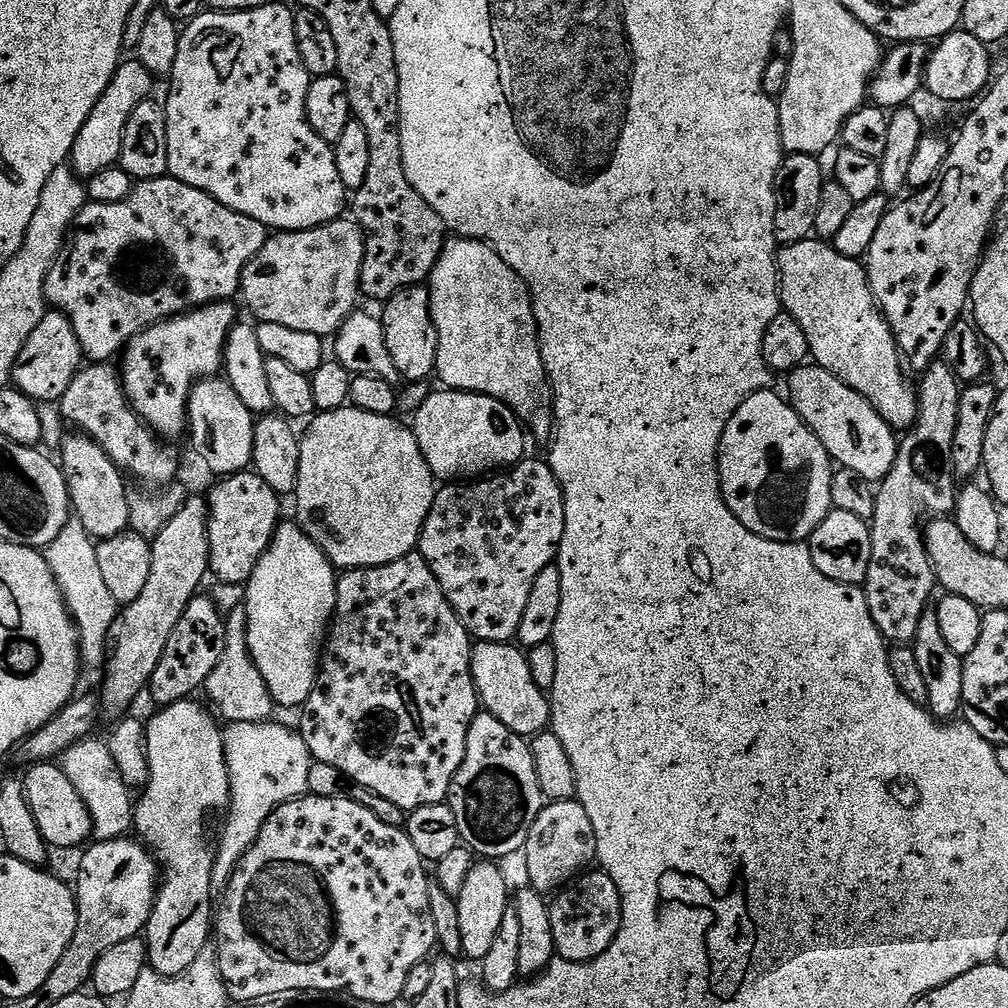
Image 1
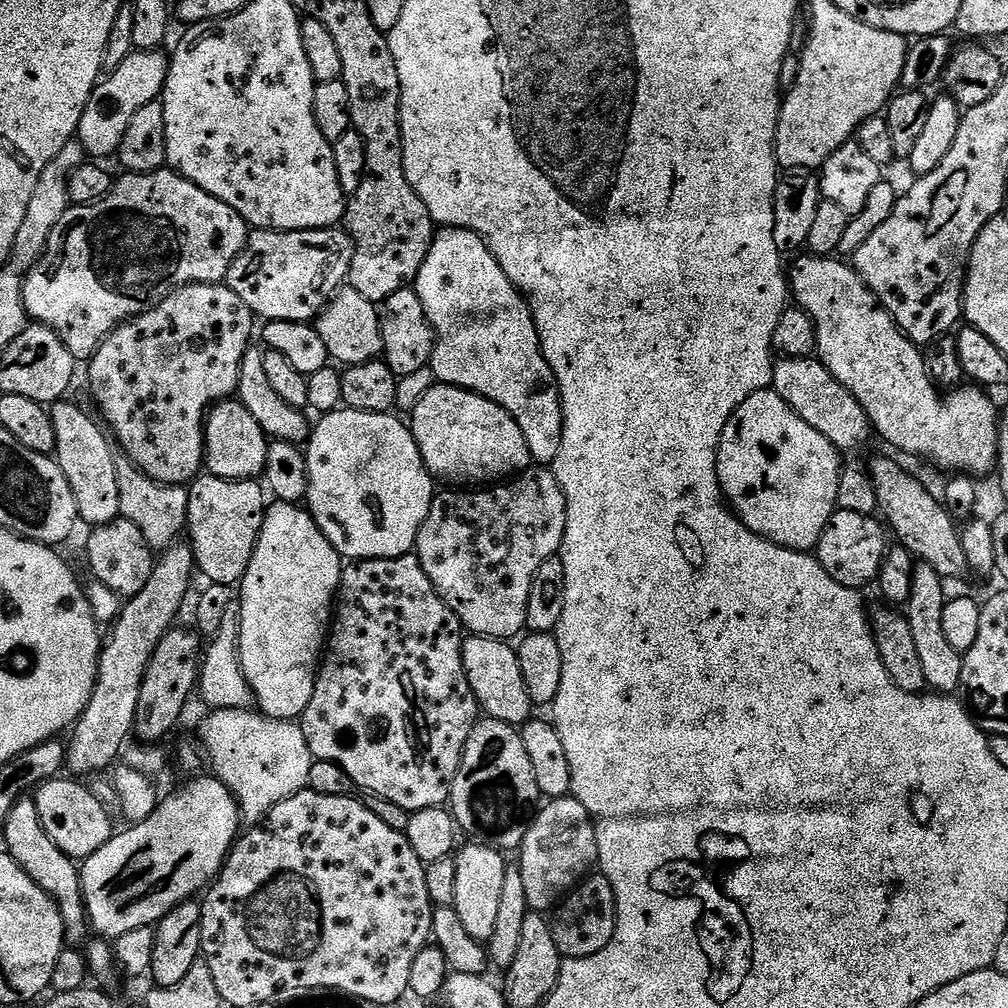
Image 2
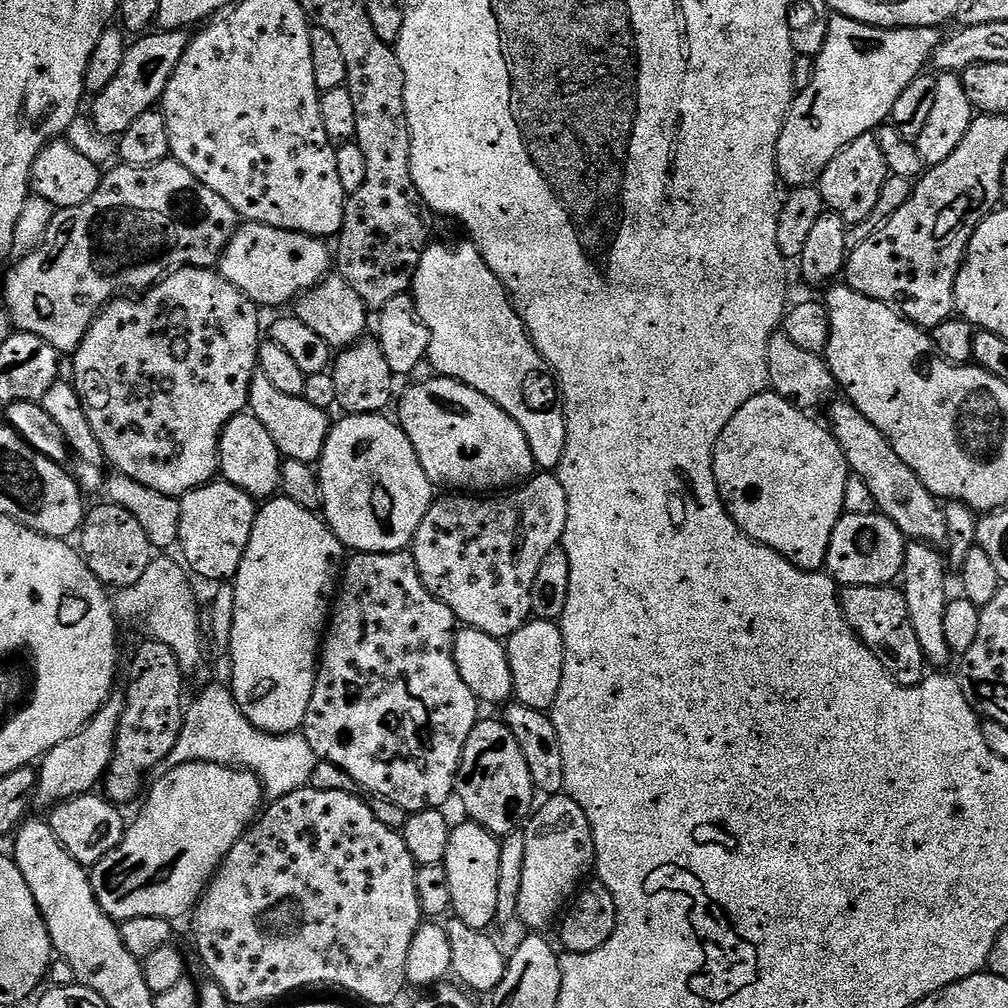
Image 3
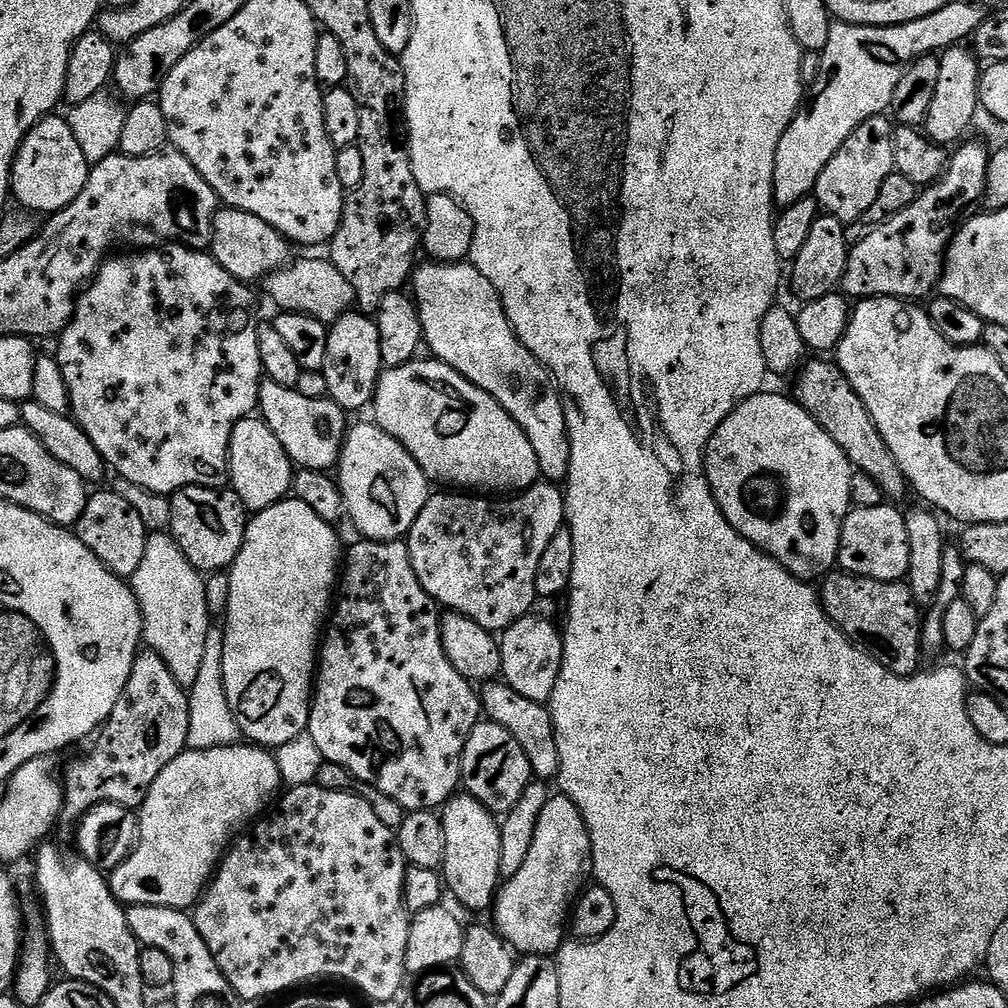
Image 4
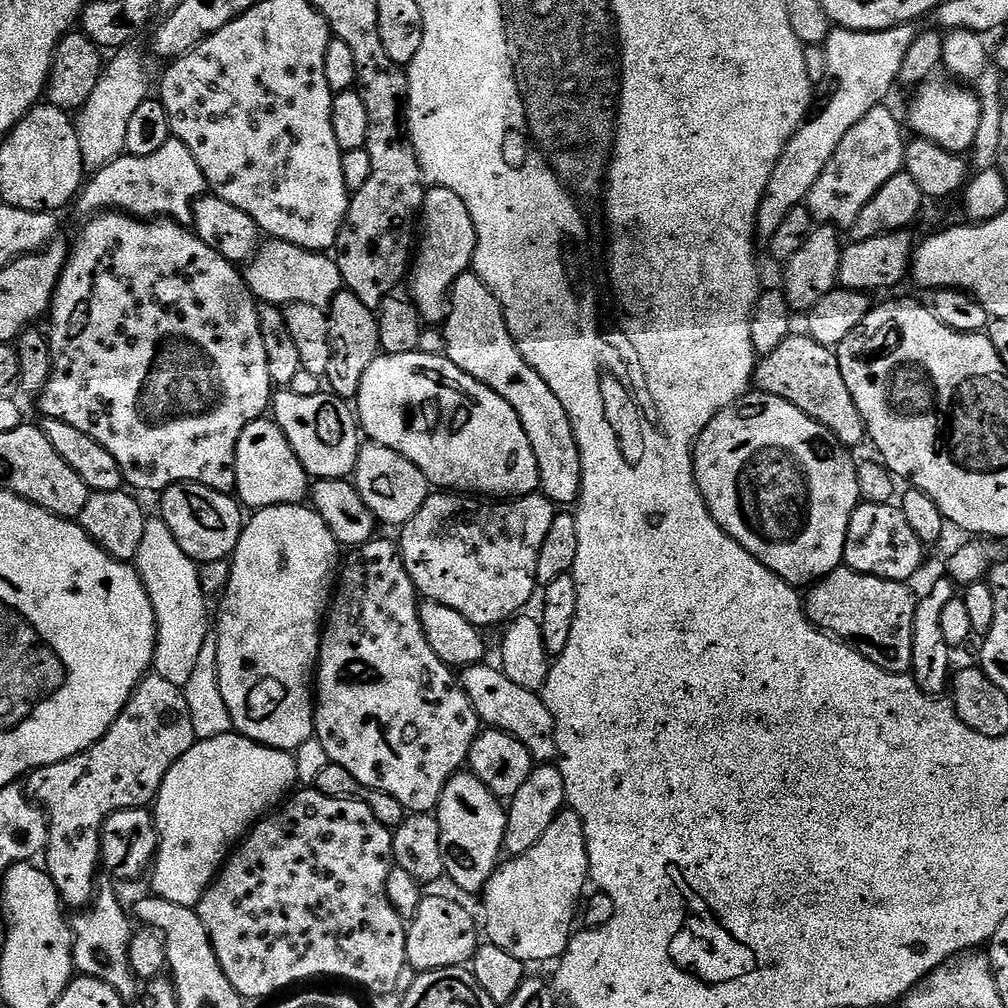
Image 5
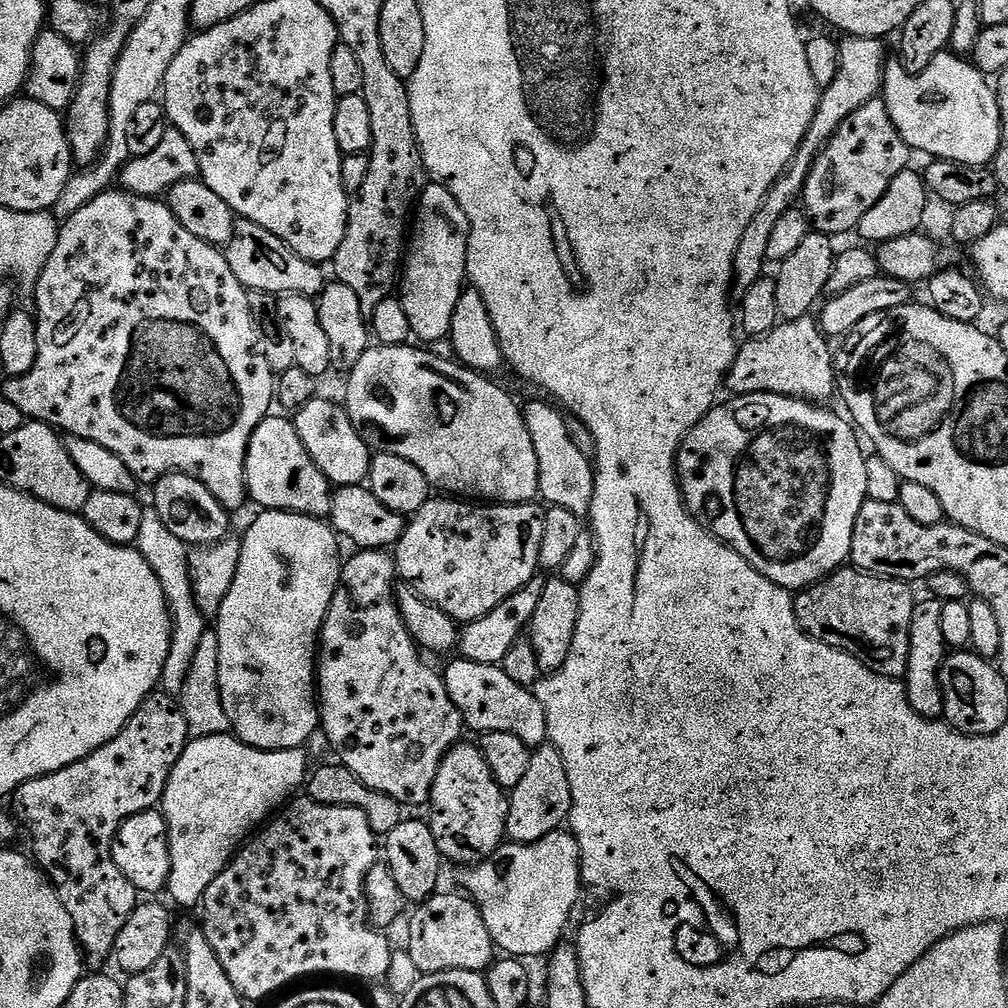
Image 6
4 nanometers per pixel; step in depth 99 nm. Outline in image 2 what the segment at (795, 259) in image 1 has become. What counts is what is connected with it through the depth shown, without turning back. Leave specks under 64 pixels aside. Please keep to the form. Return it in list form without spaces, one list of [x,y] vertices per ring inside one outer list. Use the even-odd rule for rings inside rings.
[[[811,254],[801,255],[800,258],[801,260],[796,264],[796,269],[793,272],[791,269],[790,272],[790,292],[795,303],[803,308],[814,322],[816,327],[816,356],[820,363],[826,366],[826,370],[830,370],[830,374],[834,374],[834,378],[838,378],[838,382],[842,382],[842,386],[846,390],[850,390],[850,394],[854,394],[854,398],[860,403],[864,413],[868,415],[868,421],[872,424],[875,435],[877,437],[880,435],[886,443],[893,444],[894,447],[901,448],[902,451],[909,452],[912,456],[921,456],[922,459],[929,460],[930,463],[937,464],[940,468],[945,468],[948,474],[967,474],[973,478],[981,478],[980,476],[986,475],[991,468],[993,471],[997,467],[1000,421],[998,411],[996,412],[996,404],[988,397],[991,395],[980,386],[967,386],[968,388],[960,386],[944,394],[944,397],[940,397],[942,395],[941,389],[933,382],[928,373],[925,353],[897,328],[892,315],[885,308],[880,307],[876,295],[865,286],[864,280],[857,274],[851,263],[840,258],[813,256]]]

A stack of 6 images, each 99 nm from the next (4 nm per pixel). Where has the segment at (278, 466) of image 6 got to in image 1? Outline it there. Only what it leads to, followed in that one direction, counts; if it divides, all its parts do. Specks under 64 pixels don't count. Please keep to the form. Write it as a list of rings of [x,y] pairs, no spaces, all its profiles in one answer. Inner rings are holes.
[[[205,378],[197,381],[192,385],[192,392],[188,395],[188,426],[187,431],[192,432],[192,448],[198,455],[204,459],[204,464],[212,472],[217,472],[217,477],[223,478],[225,476],[235,476],[237,472],[243,472],[251,465],[252,455],[254,454],[254,430],[256,429],[256,420],[254,413],[242,403],[242,398],[238,398],[238,394],[234,394],[234,390],[228,385],[227,379],[224,378]]]

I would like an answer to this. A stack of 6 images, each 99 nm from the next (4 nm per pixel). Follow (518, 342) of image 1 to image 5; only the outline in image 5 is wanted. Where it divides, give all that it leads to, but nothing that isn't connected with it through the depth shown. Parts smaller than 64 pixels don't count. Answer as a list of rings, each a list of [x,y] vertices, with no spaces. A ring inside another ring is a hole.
[[[429,187],[424,193],[424,204],[420,207],[418,243],[415,245],[414,255],[410,260],[410,275],[406,280],[406,288],[408,284],[409,290],[412,291],[410,302],[416,307],[416,313],[421,321],[428,323],[429,320],[430,323],[436,324],[444,316],[444,299],[447,298],[448,291],[452,288],[450,310],[444,324],[445,355],[464,373],[470,374],[476,381],[494,390],[514,407],[514,412],[518,414],[523,429],[530,438],[531,448],[538,461],[539,491],[557,506],[573,505],[580,496],[581,490],[581,454],[577,440],[574,438],[573,427],[570,426],[570,420],[566,416],[562,402],[555,397],[550,386],[542,381],[542,376],[522,358],[521,352],[517,350],[496,296],[477,278],[475,273],[468,272],[472,266],[475,249],[476,227],[470,218],[470,210],[466,210],[466,202],[462,202],[462,198],[454,194],[454,190]]]

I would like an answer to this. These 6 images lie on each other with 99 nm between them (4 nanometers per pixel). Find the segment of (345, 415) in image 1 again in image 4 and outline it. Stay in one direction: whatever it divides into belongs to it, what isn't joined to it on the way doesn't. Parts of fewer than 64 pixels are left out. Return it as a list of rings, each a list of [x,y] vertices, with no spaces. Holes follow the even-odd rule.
[[[369,422],[369,424],[355,424],[349,427],[344,438],[344,449],[340,452],[340,463],[338,465],[338,487],[340,489],[340,497],[344,499],[344,510],[347,519],[352,519],[354,527],[360,531],[359,535],[365,540],[399,540],[407,537],[408,531],[414,526],[414,522],[418,518],[418,514],[422,514],[422,506],[426,506],[430,495],[430,481],[428,476],[420,469],[418,462],[406,450],[406,446],[402,446],[402,442],[398,442],[396,438],[390,434],[386,434],[386,430],[382,430],[379,424]]]

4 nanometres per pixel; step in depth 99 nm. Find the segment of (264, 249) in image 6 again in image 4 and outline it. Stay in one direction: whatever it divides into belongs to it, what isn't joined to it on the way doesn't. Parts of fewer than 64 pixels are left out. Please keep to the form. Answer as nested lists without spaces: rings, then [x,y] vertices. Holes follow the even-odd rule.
[[[331,259],[298,260],[280,268],[277,272],[272,272],[263,281],[262,287],[268,291],[269,298],[277,304],[277,309],[285,312],[301,312],[321,320],[323,324],[332,325],[338,317],[356,304],[356,295],[350,282],[346,282],[346,278],[338,274]]]

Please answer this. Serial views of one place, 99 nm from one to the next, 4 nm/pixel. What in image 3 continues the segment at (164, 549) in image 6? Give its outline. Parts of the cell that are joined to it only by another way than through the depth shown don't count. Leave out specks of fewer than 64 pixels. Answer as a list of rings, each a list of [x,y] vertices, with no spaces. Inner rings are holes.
[[[155,557],[135,586],[117,589],[112,601],[117,617],[121,619],[144,616],[148,634],[173,650],[180,668],[190,674],[202,660],[202,634],[196,596],[185,573],[187,571],[179,561]]]

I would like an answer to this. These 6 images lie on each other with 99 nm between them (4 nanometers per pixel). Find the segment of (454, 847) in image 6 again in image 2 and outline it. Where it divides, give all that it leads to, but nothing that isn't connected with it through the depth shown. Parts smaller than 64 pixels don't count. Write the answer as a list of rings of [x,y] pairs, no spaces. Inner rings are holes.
[[[468,842],[465,845],[464,849],[461,847],[455,853],[458,874],[451,907],[456,909],[458,919],[462,921],[462,927],[470,933],[470,938],[487,942],[494,934],[494,925],[498,922],[498,906],[502,886],[506,882],[506,856],[500,849],[485,844]]]

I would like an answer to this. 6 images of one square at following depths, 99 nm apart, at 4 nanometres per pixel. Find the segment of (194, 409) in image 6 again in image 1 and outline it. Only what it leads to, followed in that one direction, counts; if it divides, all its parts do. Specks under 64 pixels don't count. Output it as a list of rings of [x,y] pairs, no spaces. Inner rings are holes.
[[[232,302],[205,304],[203,308],[171,316],[169,320],[150,326],[145,332],[138,334],[124,349],[124,365],[119,365],[118,371],[128,401],[141,420],[165,441],[176,442],[180,435],[185,435],[188,426],[188,395],[192,392],[192,385],[205,378],[215,377],[223,369],[226,340],[230,330],[238,322],[234,305]]]

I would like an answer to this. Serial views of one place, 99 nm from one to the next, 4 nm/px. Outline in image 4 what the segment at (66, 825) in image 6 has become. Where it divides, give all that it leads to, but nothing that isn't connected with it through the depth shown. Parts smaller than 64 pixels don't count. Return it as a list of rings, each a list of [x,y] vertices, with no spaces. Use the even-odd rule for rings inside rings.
[[[141,651],[130,670],[122,698],[118,698],[108,723],[95,737],[96,749],[74,761],[65,776],[63,773],[63,823],[75,825],[99,804],[143,804],[158,774],[188,748],[189,730],[188,692],[175,681],[170,667],[158,653]]]

